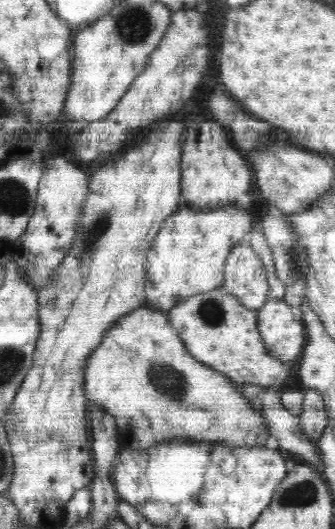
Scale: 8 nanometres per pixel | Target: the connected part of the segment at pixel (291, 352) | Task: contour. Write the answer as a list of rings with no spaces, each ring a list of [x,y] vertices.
[[[269,299],[257,313],[257,328],[265,349],[283,362],[299,359],[306,344],[303,321],[295,319],[292,306],[284,299]]]

